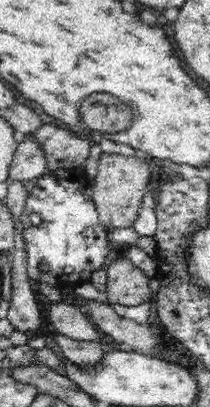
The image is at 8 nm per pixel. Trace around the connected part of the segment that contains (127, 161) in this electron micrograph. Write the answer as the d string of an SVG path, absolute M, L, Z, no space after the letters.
M103 153L93 179L92 197L99 215L99 224L109 233L133 225L139 214L140 201L152 177L145 160L138 156Z

